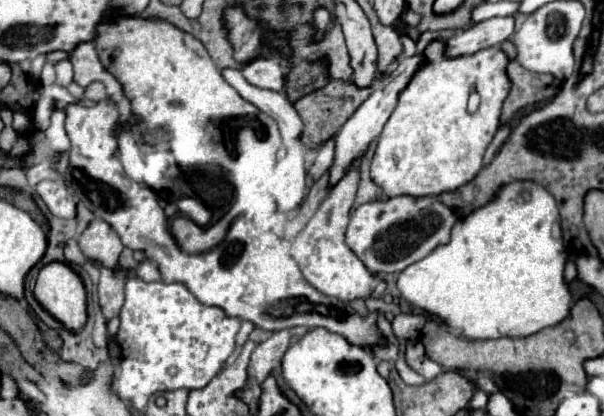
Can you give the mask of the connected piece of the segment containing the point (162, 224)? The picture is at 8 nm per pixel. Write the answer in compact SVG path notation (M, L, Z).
M102 100L94 106L70 104L64 110L66 110L66 132L70 136L70 152L68 152L70 154L70 164L68 164L70 172L64 174L68 188L96 218L106 220L118 232L118 236L126 248L144 252L146 258L158 266L162 282L174 284L174 280L178 280L180 284L186 284L186 288L190 288L190 292L194 292L194 296L198 300L202 300L202 304L214 304L214 306L222 308L228 316L234 316L238 320L248 320L256 328L262 328L262 330L276 332L276 330L284 330L284 328L292 328L292 326L306 326L306 328L322 326L330 332L342 334L348 342L358 344L358 346L370 346L370 344L382 342L382 334L376 328L376 314L368 314L368 318L360 318L342 300L320 294L314 286L310 286L304 280L296 260L288 254L288 248L290 248L288 242L262 242L262 232L258 232L254 226L250 226L244 220L236 220L230 226L224 242L218 244L216 248L212 248L210 252L184 254L178 248L178 244L174 242L170 230L166 228L168 222L166 222L162 206L156 200L156 192L152 188L142 188L138 182L128 178L120 164L120 158L118 158L118 118L120 118L120 114L118 114L116 104L112 100Z

